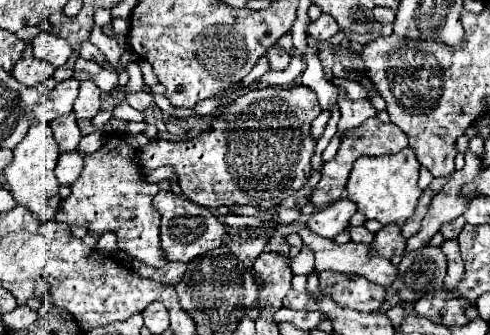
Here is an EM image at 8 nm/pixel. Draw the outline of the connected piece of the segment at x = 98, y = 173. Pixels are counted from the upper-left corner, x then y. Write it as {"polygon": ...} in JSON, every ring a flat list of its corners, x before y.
{"polygon":[[124,135,108,137,98,153,84,157,82,175,70,185,72,193,60,203,56,221,66,225,84,225,96,235,110,231,116,235,122,251,150,267,164,267,166,259,160,253,158,231,160,215,152,207,152,199,160,187,154,183,142,183,140,171,140,153,126,145]]}

